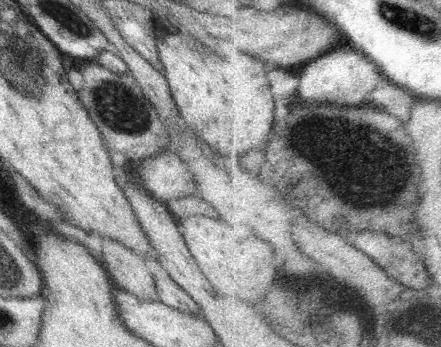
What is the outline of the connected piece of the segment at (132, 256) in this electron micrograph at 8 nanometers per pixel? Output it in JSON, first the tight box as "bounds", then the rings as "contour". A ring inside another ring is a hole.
{"bounds":[98,237,159,301],"contour":[[[110,237],[98,241],[103,244],[104,268],[116,289],[130,292],[144,301],[159,300],[155,281],[150,277],[151,269],[144,263],[142,255]]]}

